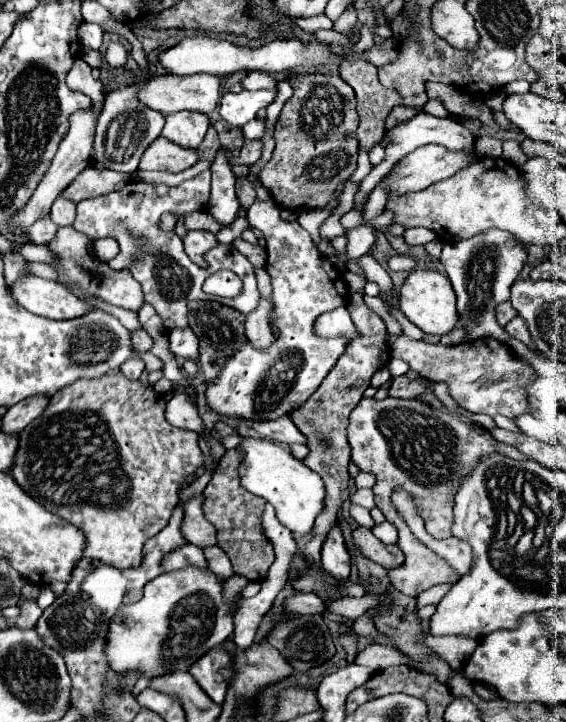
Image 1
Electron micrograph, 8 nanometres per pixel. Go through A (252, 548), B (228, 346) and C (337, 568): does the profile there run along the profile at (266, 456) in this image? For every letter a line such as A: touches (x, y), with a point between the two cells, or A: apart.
A: touches (241, 482)
B: apart
C: apart

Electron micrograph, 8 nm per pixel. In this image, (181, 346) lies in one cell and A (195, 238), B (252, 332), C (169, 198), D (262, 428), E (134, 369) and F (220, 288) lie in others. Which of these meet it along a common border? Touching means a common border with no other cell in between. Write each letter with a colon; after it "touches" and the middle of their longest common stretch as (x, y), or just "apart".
A: apart
B: apart
C: touches (177, 328)
D: apart
E: apart
F: apart

